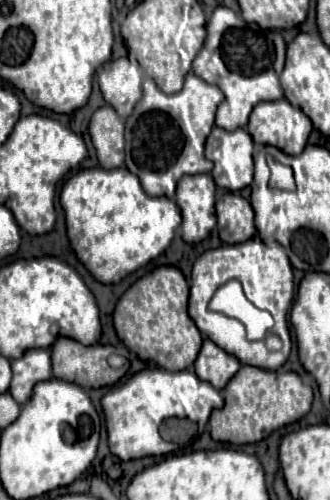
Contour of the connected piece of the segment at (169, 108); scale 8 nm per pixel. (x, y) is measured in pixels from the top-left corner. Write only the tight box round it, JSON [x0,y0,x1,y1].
[125,73,225,197]

